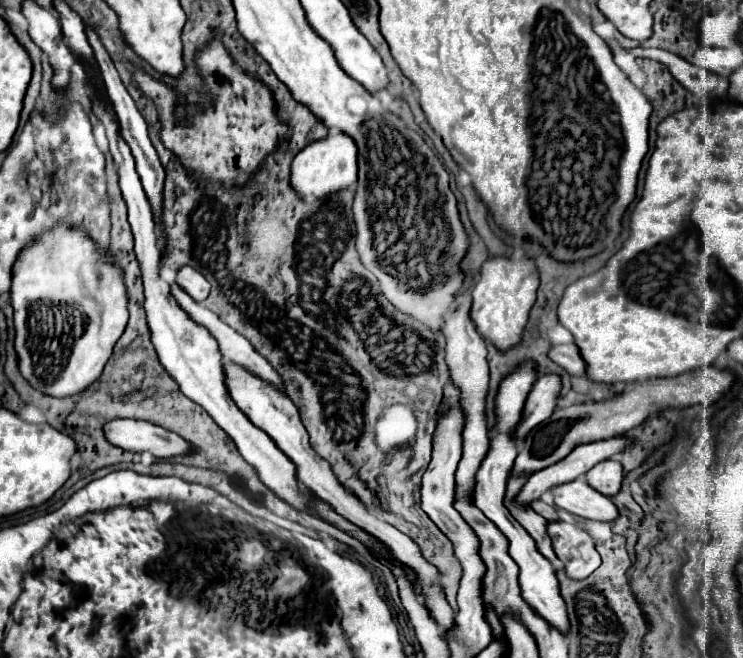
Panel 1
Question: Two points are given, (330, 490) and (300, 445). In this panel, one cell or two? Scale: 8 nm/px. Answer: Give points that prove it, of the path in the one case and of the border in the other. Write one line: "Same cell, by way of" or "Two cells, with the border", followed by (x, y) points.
Same cell, by way of (313, 468)

